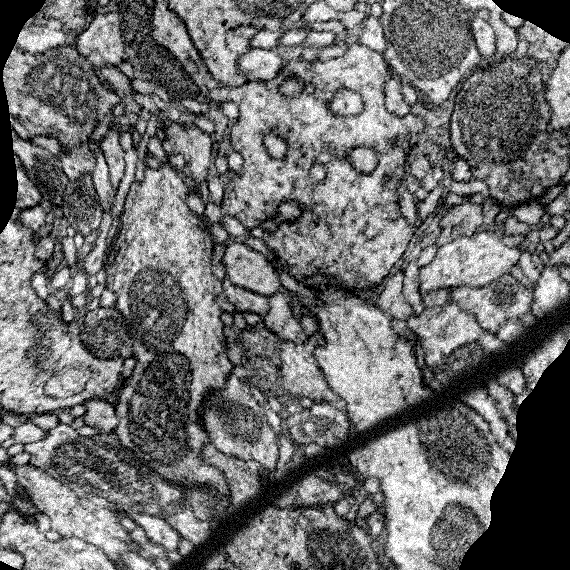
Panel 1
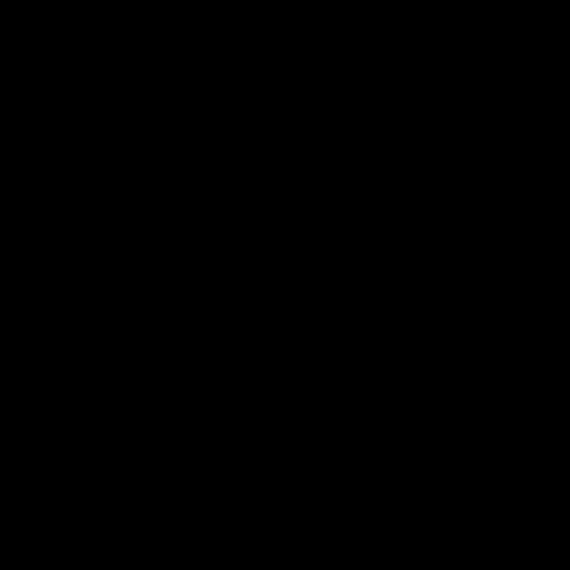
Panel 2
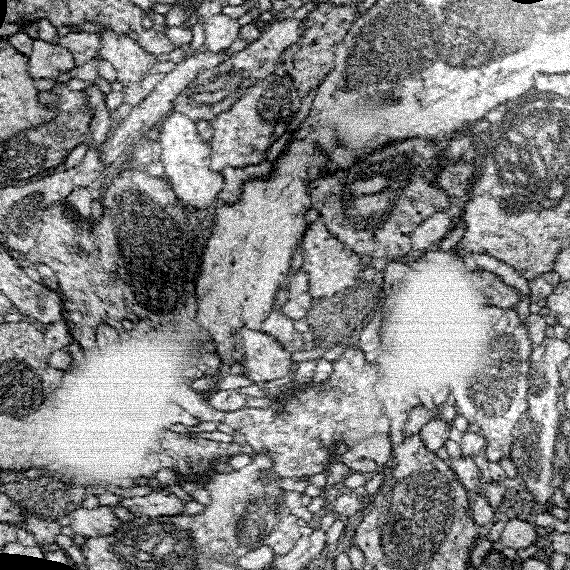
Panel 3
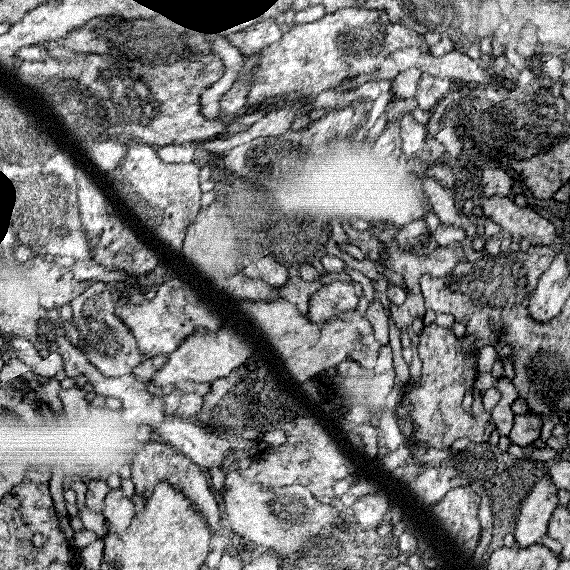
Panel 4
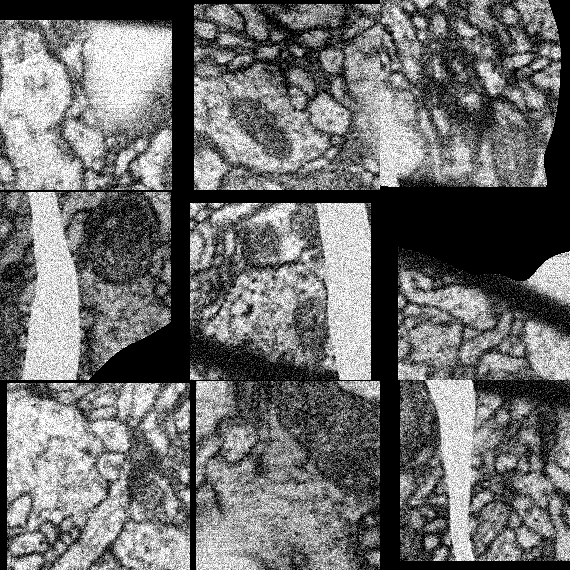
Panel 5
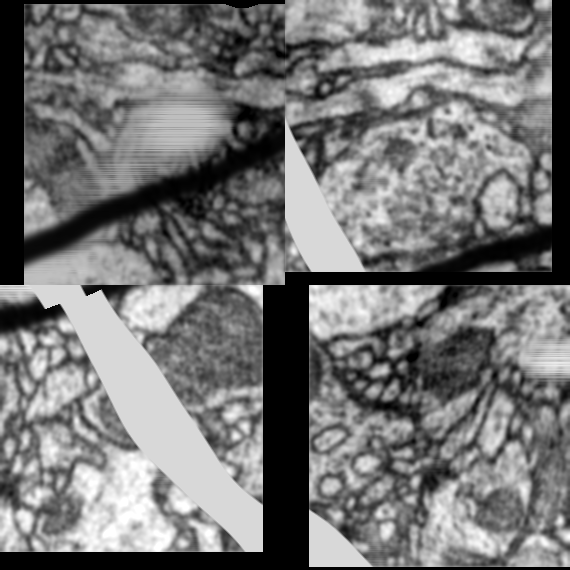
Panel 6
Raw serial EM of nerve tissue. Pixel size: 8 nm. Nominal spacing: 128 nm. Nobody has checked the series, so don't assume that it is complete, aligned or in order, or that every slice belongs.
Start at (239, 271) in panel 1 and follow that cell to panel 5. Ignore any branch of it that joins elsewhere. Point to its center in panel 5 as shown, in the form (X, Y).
(89, 146)

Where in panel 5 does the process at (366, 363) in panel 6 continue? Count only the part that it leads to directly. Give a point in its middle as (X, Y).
(1, 164)

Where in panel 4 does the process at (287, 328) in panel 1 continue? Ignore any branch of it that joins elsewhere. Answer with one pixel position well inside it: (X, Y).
(268, 269)

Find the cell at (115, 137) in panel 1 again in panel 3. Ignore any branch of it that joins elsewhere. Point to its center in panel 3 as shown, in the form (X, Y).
(159, 503)

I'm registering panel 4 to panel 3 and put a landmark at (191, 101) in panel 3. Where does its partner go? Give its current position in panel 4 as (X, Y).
(136, 377)

